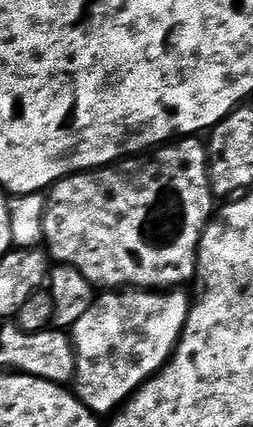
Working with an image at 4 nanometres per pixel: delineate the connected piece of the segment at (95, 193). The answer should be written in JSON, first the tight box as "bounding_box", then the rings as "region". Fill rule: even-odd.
{"bounding_box":[44,139,214,291],"region":[[[180,139],[175,143],[165,144],[163,147],[157,148],[151,155],[144,155],[139,159],[124,159],[107,167],[90,169],[83,173],[71,173],[69,177],[63,177],[61,181],[57,181],[55,185],[51,186],[46,197],[48,206],[44,220],[44,245],[49,258],[57,265],[69,265],[82,271],[82,275],[86,275],[86,279],[90,279],[90,283],[100,291],[124,291],[127,289],[172,291],[177,287],[184,287],[191,277],[193,280],[197,276],[200,240],[204,234],[204,228],[208,226],[208,222],[214,216],[214,208],[212,209],[214,194],[212,180],[208,178],[208,171],[208,151],[205,142],[200,139]]]}

